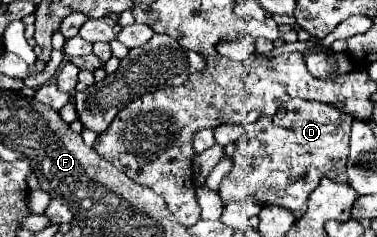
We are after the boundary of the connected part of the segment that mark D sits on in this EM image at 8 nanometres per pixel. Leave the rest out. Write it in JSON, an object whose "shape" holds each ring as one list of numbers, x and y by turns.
{"shape":[[291,99,289,109,279,109,275,115,271,117,261,117,257,123,251,123,251,125,245,125,245,133,243,137,237,141,237,153,233,157,233,167,231,171,225,175,225,179,221,181,219,185,219,195,223,199,223,203,231,203,231,201,241,201,245,197,253,197,259,205,279,205,279,207,285,207,289,209,297,219,303,217,303,213,307,211,307,199,311,195,311,191,319,185,319,181,323,177,329,177,337,183,347,183,347,175,345,175,345,163,347,163,347,137,351,133,351,123,353,123,353,117,347,117,347,113,339,113,339,109,331,107,331,105,323,105,323,103,315,103,315,101,303,101,303,99]]}

